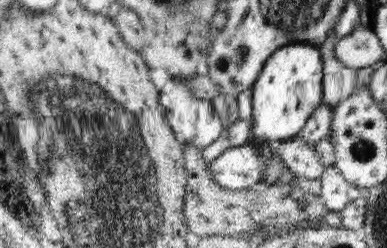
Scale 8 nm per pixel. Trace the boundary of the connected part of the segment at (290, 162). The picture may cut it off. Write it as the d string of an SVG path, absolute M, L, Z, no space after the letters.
M300 135L280 143L278 153L286 167L302 182L321 179L325 166L318 159L315 146L308 145Z

